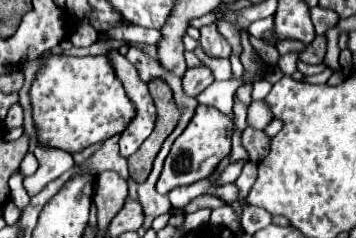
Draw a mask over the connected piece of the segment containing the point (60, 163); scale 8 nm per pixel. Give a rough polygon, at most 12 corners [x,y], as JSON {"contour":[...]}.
{"contour":[[36,148],[38,170],[22,184],[36,196],[74,166],[64,150]]}

